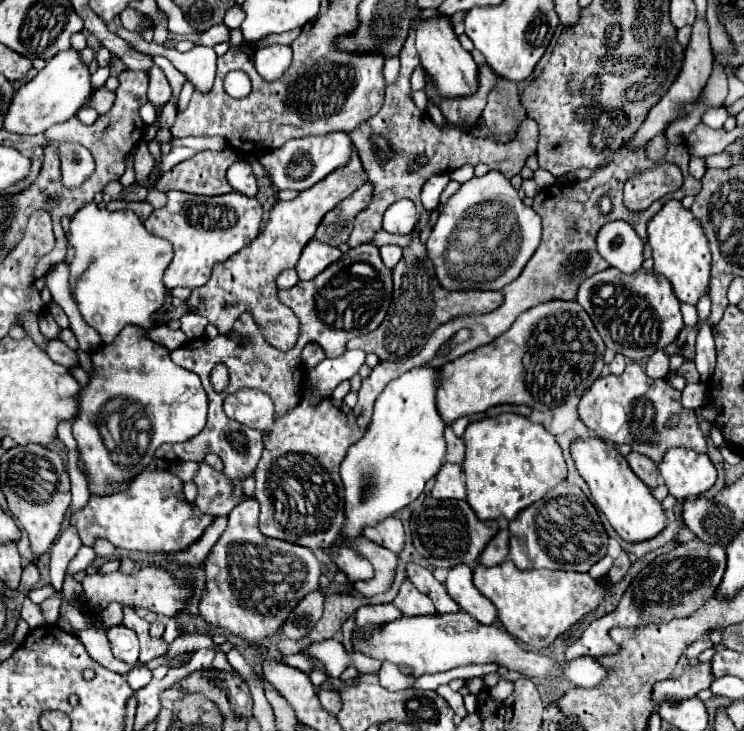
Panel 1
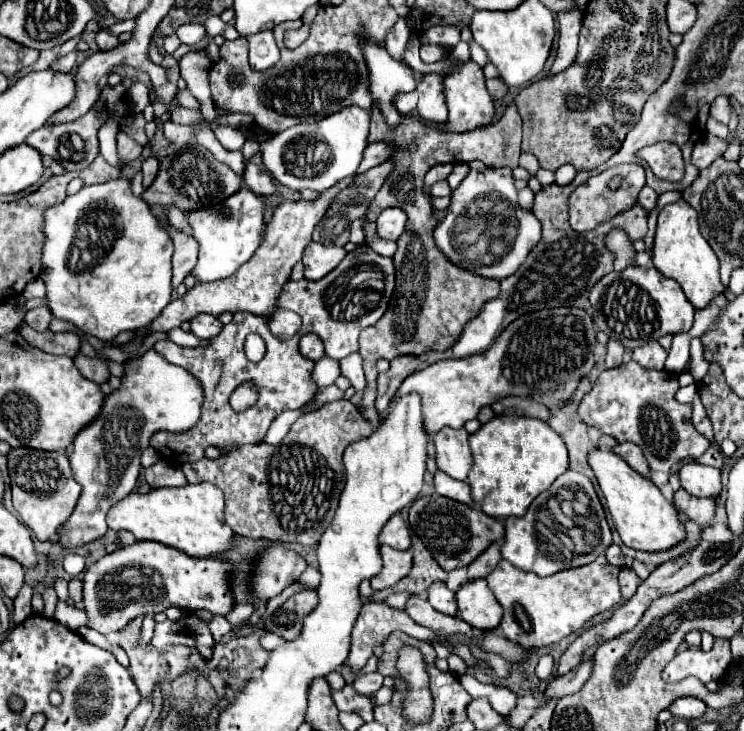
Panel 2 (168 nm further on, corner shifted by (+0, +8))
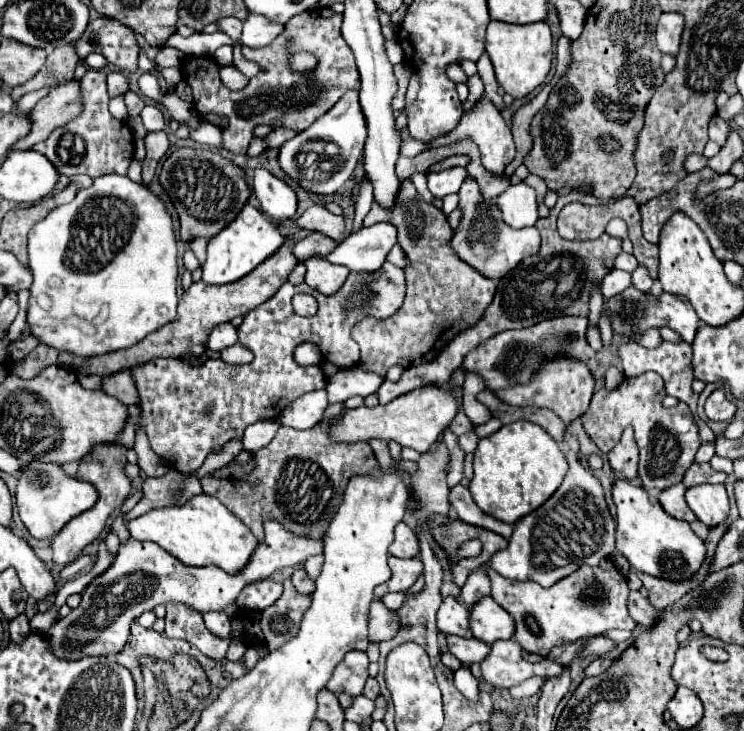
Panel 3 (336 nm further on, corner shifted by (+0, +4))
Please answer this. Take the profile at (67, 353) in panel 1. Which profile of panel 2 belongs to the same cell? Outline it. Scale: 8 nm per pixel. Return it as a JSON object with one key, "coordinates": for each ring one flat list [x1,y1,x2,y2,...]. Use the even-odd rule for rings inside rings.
{"coordinates":[[78,355,76,359,74,359,74,363,76,363,76,367,78,367,78,371,86,377,86,379,90,379,90,381,94,381,94,383,106,383,108,379,110,379,110,371,108,371,108,363,104,361,104,359,90,359,90,357,84,357,84,355]]}

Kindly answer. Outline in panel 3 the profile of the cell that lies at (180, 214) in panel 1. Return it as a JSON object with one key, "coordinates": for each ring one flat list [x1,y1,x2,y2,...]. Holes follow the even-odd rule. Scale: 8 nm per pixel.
{"coordinates":[[246,203,246,207,242,207,234,223,228,223,226,229,208,239,206,263,202,265,202,281,208,285,224,285,238,281,264,259,268,259,282,245,282,241,284,237,278,233,278,229,256,207]]}

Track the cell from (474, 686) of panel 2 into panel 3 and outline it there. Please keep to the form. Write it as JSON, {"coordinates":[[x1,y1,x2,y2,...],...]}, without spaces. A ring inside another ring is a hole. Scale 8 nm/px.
{"coordinates":[[458,669,454,673,454,685,456,689,470,701,478,701,480,697,480,687,478,687,478,679,472,677,470,669]]}

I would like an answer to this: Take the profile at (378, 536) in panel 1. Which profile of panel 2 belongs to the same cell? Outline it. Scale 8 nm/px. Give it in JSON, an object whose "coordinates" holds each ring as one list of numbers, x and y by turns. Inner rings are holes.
{"coordinates":[[394,515,390,519,390,523,386,523,386,527,382,529,382,535,380,535,380,543,382,545,390,545,394,549,408,549,412,545,412,539,410,539,410,533,408,533,408,527,402,519,402,515]]}

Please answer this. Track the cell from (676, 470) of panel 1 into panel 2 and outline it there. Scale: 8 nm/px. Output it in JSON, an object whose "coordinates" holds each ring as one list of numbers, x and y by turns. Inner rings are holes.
{"coordinates":[[686,463,682,465,680,481,682,487,694,495,694,497,712,497,716,499,720,495,722,483,720,483,720,471,716,467,700,465,700,463]]}

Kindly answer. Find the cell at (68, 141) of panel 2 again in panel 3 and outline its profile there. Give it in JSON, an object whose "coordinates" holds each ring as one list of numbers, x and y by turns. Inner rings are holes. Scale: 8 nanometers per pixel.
{"coordinates":[[96,69,86,71,86,75,82,77,82,99,84,99,84,113,78,115,72,123,58,127,46,141,34,145,34,151,40,151,42,155,46,155,48,161,62,175,78,175,78,173,86,173,90,177,100,177,108,173,126,175,132,163,134,141,132,141,132,133,128,125,122,121,116,121,108,111,110,97,106,93,104,71,96,71]]}

